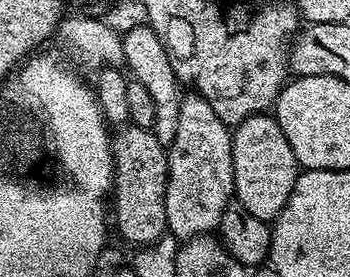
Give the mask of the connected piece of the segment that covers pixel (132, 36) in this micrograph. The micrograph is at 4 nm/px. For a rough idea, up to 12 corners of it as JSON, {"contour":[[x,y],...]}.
{"contour":[[145,22],[121,33],[122,64],[156,110],[169,149],[180,91],[164,44]]}

